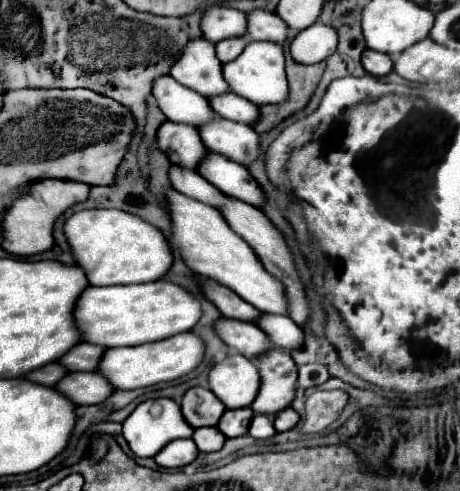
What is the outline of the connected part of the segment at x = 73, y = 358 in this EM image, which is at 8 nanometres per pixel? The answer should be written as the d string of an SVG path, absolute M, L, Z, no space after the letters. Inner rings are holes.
M80 342L76 348L68 350L68 354L64 354L64 358L60 358L58 362L68 372L92 372L98 368L102 354L104 354L102 346Z

